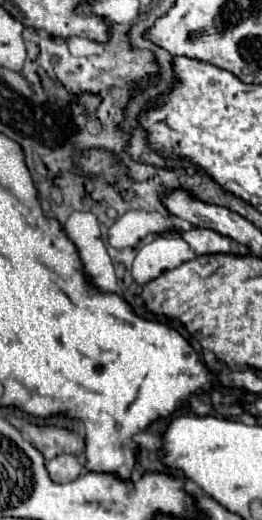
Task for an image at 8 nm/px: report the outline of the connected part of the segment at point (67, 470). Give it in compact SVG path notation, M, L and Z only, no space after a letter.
M61 454L47 462L47 470L49 470L49 476L53 478L53 482L71 482L73 478L77 478L81 474L81 464L79 464L77 456Z

